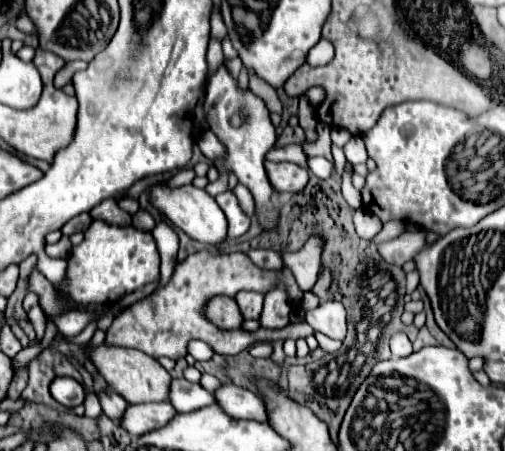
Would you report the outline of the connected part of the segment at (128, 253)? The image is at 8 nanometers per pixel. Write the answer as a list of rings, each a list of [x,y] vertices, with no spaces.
[[[92,221],[90,227],[84,233],[84,241],[76,247],[72,247],[70,257],[68,257],[68,277],[64,283],[66,293],[82,305],[96,303],[96,301],[120,301],[128,291],[138,291],[148,283],[158,283],[160,281],[160,253],[156,247],[156,241],[152,233],[140,231],[134,225],[128,227],[118,227],[110,225],[106,221]]]

